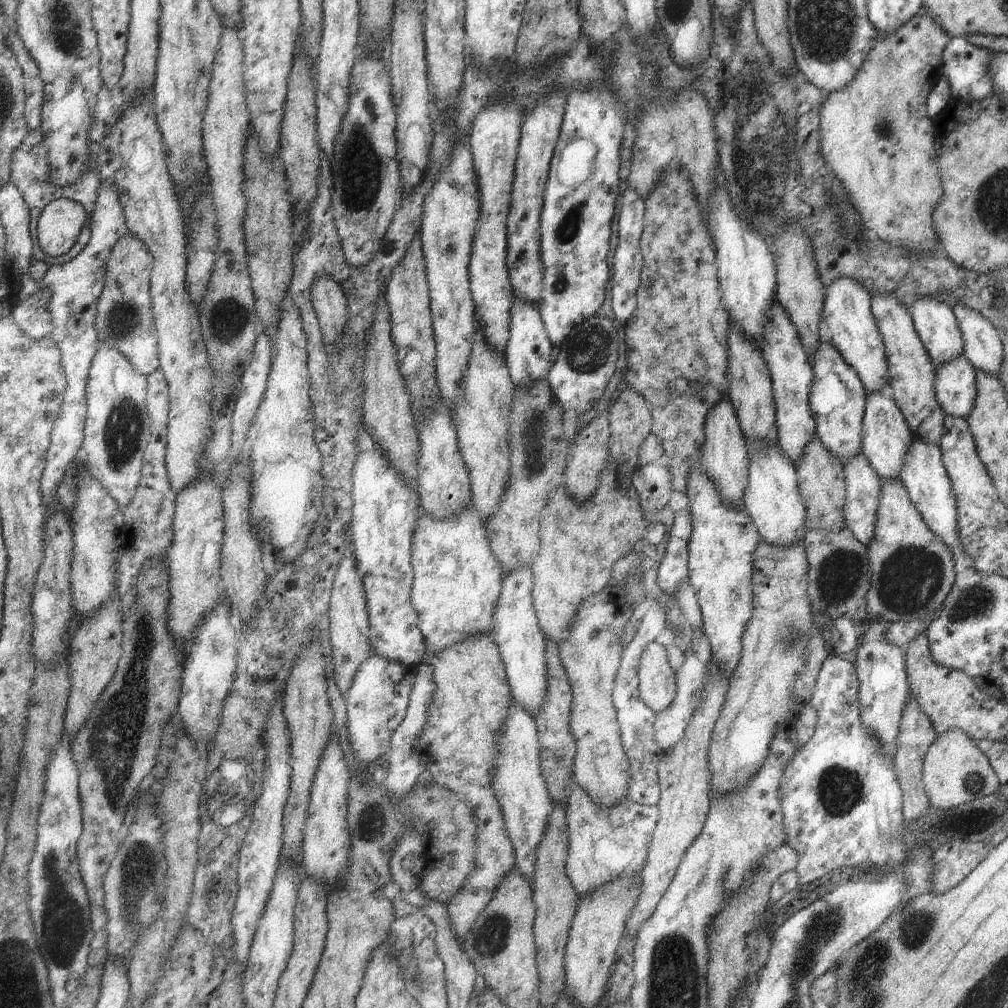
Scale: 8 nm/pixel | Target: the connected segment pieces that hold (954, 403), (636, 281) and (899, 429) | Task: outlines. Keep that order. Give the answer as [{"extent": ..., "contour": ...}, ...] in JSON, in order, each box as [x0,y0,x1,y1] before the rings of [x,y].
[{"extent":[933,354,976,419],"contour":[[[962,354],[934,366],[933,388],[937,404],[945,415],[965,419],[976,395],[974,368]]]},{"extent":[612,186,646,321],"contour":[[[627,186],[627,194],[623,194],[622,209],[618,218],[619,242],[615,248],[613,259],[613,298],[612,310],[618,320],[628,321],[638,307],[637,293],[641,284],[641,275],[644,267],[644,256],[641,248],[642,234],[644,233],[646,202],[636,189]]]},{"extent":[860,392,913,482],"contour":[[[887,392],[869,393],[865,395],[864,399],[860,446],[862,455],[879,479],[900,482],[902,465],[908,457],[913,440],[911,431]]]}]

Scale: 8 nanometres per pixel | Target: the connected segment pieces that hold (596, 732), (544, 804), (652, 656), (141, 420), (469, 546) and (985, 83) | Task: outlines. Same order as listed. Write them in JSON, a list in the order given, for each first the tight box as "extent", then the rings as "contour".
[{"extent":[558,550,645,807],"contour":[[[637,550],[617,561],[610,583],[601,593],[593,595],[580,606],[569,638],[558,644],[574,692],[570,722],[577,743],[574,780],[597,804],[606,807],[618,806],[622,799],[628,797],[632,777],[613,693],[624,653],[620,640],[635,607],[628,601],[624,586],[628,577],[634,573],[642,578],[643,572],[639,571],[639,566],[644,559],[645,555]]]},{"extent":[494,704,555,884],"contour":[[[513,704],[499,741],[500,752],[494,770],[494,789],[499,799],[508,835],[516,855],[516,866],[526,879],[533,884],[536,871],[537,851],[548,829],[549,819],[555,802],[549,792],[541,762],[540,731],[536,719],[525,708]]]},{"extent":[638,642,677,713],"contour":[[[657,642],[647,646],[638,670],[640,695],[656,713],[667,710],[677,696],[677,677],[669,664],[667,648]]]},{"extent":[82,340,152,508],"contour":[[[99,340],[99,348],[89,372],[87,402],[88,420],[82,446],[85,464],[90,473],[117,499],[121,508],[129,506],[136,497],[142,479],[144,452],[152,436],[152,418],[148,411],[148,376],[141,374],[111,341]]]},{"extent":[412,503,504,653],"contour":[[[474,503],[459,516],[437,521],[425,514],[415,534],[415,581],[412,586],[412,603],[420,614],[420,629],[424,634],[428,650],[438,653],[454,647],[474,635],[493,634],[496,628],[496,604],[504,585],[504,568],[498,560],[488,538],[486,524],[480,518]]]},{"extent":[941,37,991,104],"contour":[[[951,37],[941,53],[941,74],[948,84],[950,98],[962,104],[979,102],[991,94],[990,76],[986,73],[991,52],[983,47],[971,45],[964,37]]]}]

